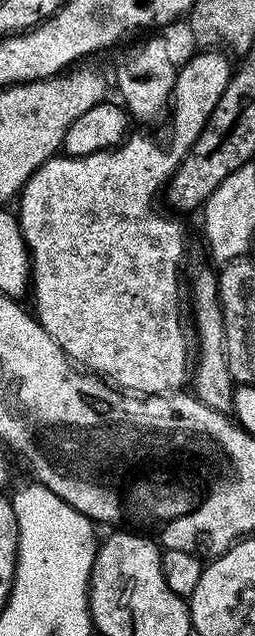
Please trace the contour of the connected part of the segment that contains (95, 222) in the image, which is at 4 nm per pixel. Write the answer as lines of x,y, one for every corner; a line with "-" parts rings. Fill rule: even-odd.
199,50
196,56
191,56
187,61
182,61
181,67
175,73
175,92
171,96
169,117
171,116
171,141
167,148
155,148
155,140
151,136
128,135
123,143
108,148
106,152
94,152
88,156
68,156
56,154
46,160
36,172
27,179
22,192
17,197
17,215
23,240
31,254
31,282
30,291
35,291
35,308
33,315
38,320
49,338
61,346
61,350
80,369
102,378
106,383
122,390
127,394
142,394
145,396
162,396
178,392
188,383
189,369
193,364
193,344
187,341
187,328
183,325
183,308
185,312
185,296
179,293
179,271
183,268
183,255
187,252
187,236
183,228
174,220
174,215
166,216
163,212
155,212
155,199
160,199
161,193
166,189
171,176
179,169
183,155
191,149
193,142
205,130
205,122
209,122
209,114
221,102
221,94
225,94
225,86
229,86
233,64
227,61
228,53
223,50

